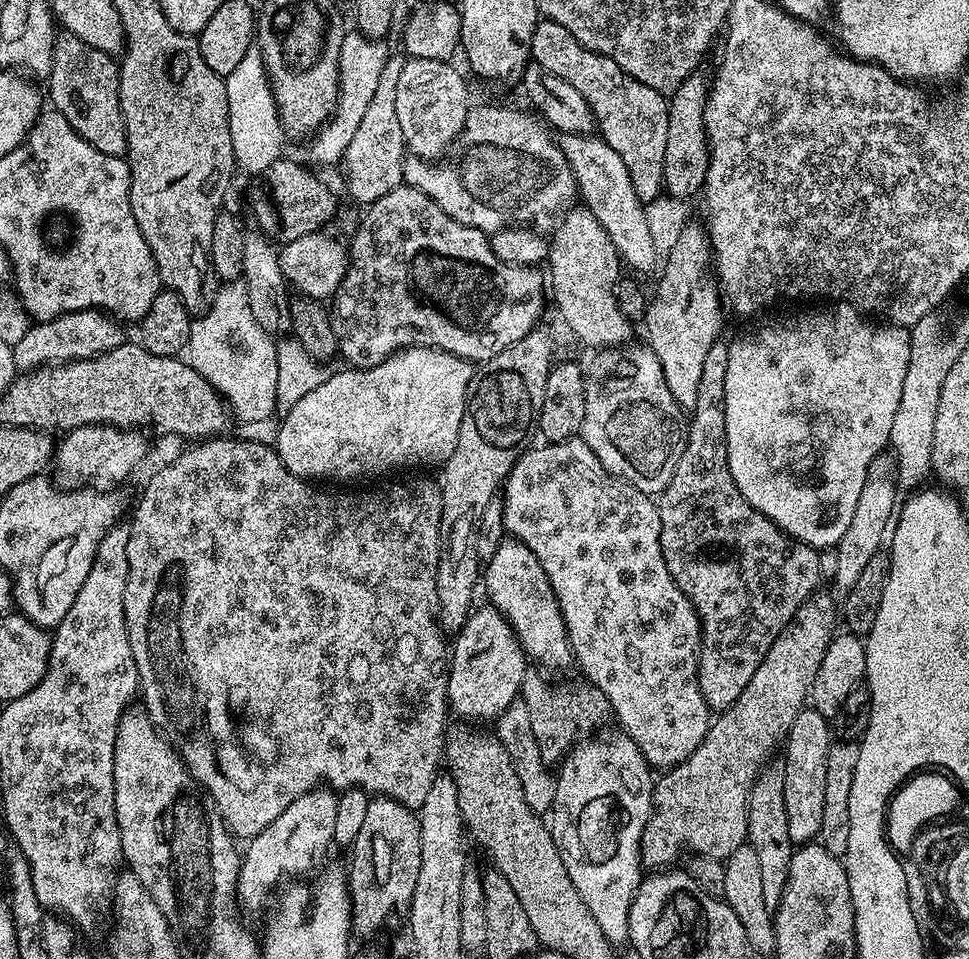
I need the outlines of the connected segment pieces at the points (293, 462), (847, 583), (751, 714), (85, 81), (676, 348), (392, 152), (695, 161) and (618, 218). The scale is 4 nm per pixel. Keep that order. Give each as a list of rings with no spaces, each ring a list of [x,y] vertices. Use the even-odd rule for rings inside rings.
[[[401,348],[399,352],[393,352],[391,356],[386,357],[382,362],[378,362],[369,368],[345,367],[345,372],[333,371],[322,386],[310,390],[306,398],[298,398],[289,412],[283,413],[280,429],[276,432],[276,444],[274,443],[274,452],[278,461],[285,471],[301,480],[309,482],[320,482],[316,480],[352,480],[355,476],[368,476],[371,472],[388,472],[391,468],[404,468],[409,464],[410,467],[432,468],[443,466],[454,454],[454,446],[458,442],[458,430],[462,426],[464,417],[464,406],[468,402],[470,389],[474,384],[474,372],[472,376],[473,365],[467,360],[458,358],[449,352],[443,352],[437,348]]]
[[[881,454],[874,458],[866,474],[866,486],[862,486],[862,495],[858,498],[858,507],[854,510],[854,522],[850,522],[846,534],[842,534],[840,543],[834,549],[836,555],[836,584],[841,593],[847,594],[858,582],[858,574],[862,574],[866,562],[881,551],[884,535],[888,532],[888,523],[892,520],[892,511],[896,508],[896,492],[898,493],[898,469],[895,455]]]
[[[817,590],[808,597],[807,602],[796,611],[796,617],[786,625],[778,634],[778,638],[774,642],[774,646],[770,646],[770,650],[766,654],[766,658],[758,666],[758,670],[754,670],[754,678],[750,678],[750,682],[746,686],[746,690],[742,692],[738,698],[738,702],[726,713],[717,715],[711,721],[707,734],[704,735],[704,741],[696,747],[694,754],[688,757],[682,764],[676,765],[667,774],[659,777],[658,783],[655,785],[655,801],[654,811],[651,820],[645,827],[645,832],[641,838],[640,859],[645,865],[649,864],[649,869],[656,870],[661,866],[668,866],[672,859],[679,854],[680,848],[689,848],[692,854],[701,856],[709,856],[715,858],[726,858],[734,850],[738,850],[748,839],[748,792],[752,788],[762,765],[769,759],[768,755],[777,748],[778,745],[787,737],[788,728],[792,725],[794,718],[798,718],[798,714],[806,707],[810,700],[810,693],[814,686],[814,678],[818,674],[818,666],[822,666],[822,658],[826,658],[826,650],[830,646],[833,636],[838,632],[838,604],[835,604],[823,590]]]
[[[61,31],[56,38],[52,72],[46,78],[52,95],[51,107],[70,122],[70,126],[94,150],[106,156],[123,157],[128,150],[124,119],[120,109],[120,81],[115,67],[93,48],[87,48],[74,34]]]
[[[695,222],[687,223],[675,247],[666,253],[668,261],[660,272],[656,293],[647,301],[642,317],[642,325],[648,331],[647,347],[652,348],[658,362],[662,362],[666,386],[670,386],[670,394],[674,394],[685,410],[698,402],[698,382],[702,379],[706,354],[721,339],[726,313],[714,275],[712,242],[709,233],[701,228]]]
[[[393,55],[388,59],[378,90],[374,90],[374,98],[370,98],[370,106],[366,106],[366,114],[362,114],[362,122],[358,122],[358,130],[354,130],[354,138],[350,138],[350,144],[344,151],[344,188],[349,198],[357,200],[360,206],[370,205],[385,196],[393,183],[392,172],[399,173],[402,168],[402,141],[398,118],[394,114],[394,90],[404,62],[403,55]]]
[[[693,74],[686,77],[670,96],[663,191],[676,199],[691,201],[692,195],[703,189],[708,176],[708,127],[704,115],[708,109],[709,91],[709,81],[704,81],[700,74]]]
[[[561,133],[557,144],[565,154],[567,162],[572,166],[577,191],[584,194],[585,207],[598,218],[599,224],[606,230],[617,253],[632,265],[640,268],[648,267],[654,256],[653,246],[645,221],[645,207],[634,190],[632,178],[622,157],[601,137],[585,133]]]

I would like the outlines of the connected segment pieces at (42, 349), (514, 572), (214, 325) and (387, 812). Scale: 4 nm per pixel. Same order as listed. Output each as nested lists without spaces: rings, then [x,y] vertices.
[[[94,308],[67,312],[53,320],[33,323],[22,334],[17,344],[12,345],[14,362],[17,369],[35,370],[54,364],[66,364],[70,360],[88,360],[92,356],[101,356],[125,343],[126,336],[120,333],[121,325],[111,315]]]
[[[511,538],[501,539],[494,554],[490,555],[482,568],[482,588],[488,591],[491,607],[497,608],[508,620],[516,641],[523,648],[525,657],[537,660],[545,669],[564,668],[567,664],[573,663],[574,657],[572,648],[568,645],[568,633],[565,632],[563,623],[560,619],[556,596],[552,589],[548,587],[544,571],[534,554],[521,540]]]
[[[228,282],[223,287],[213,300],[211,297],[206,311],[189,323],[186,360],[216,389],[231,415],[233,412],[244,424],[260,424],[276,412],[277,341],[254,322],[243,283]]]
[[[375,795],[368,801],[365,819],[361,829],[355,835],[355,842],[350,846],[350,860],[355,862],[360,870],[374,870],[374,868],[420,868],[419,824],[415,813],[397,800],[389,796]]]

